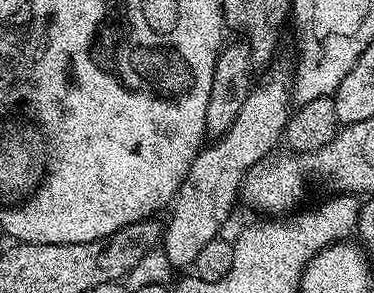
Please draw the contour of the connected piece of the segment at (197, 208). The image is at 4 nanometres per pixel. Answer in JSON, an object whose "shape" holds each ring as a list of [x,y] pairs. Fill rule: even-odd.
{"shape":[[[272,69],[268,70],[270,73],[258,85],[256,82],[250,88],[247,99],[243,107],[239,107],[239,115],[235,115],[235,123],[231,123],[229,130],[212,143],[206,144],[201,152],[195,155],[179,191],[172,199],[171,208],[168,210],[169,222],[166,220],[163,225],[163,248],[174,270],[188,270],[195,263],[195,259],[199,259],[204,245],[211,243],[211,239],[222,236],[221,228],[224,227],[233,204],[238,204],[241,184],[247,171],[251,171],[251,167],[255,167],[259,159],[274,152],[282,144],[285,125],[289,122],[291,112],[291,77],[288,72],[284,73],[281,69]]]}

